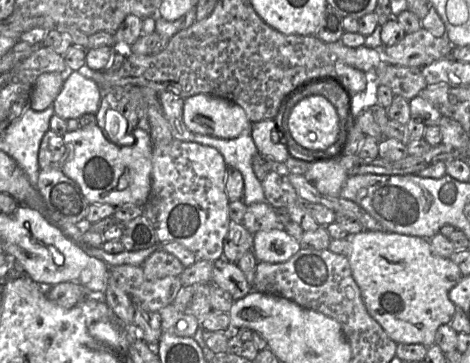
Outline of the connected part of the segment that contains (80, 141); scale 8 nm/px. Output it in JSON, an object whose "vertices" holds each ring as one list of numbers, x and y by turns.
{"vertices":[[90,124,77,130,68,130,63,139,68,149,67,159,61,171,76,182,89,204,110,204,114,207,134,204,143,207,151,191,153,144,148,129,137,126,132,135,135,141,131,145,118,145,111,142,105,132,97,125]]}

